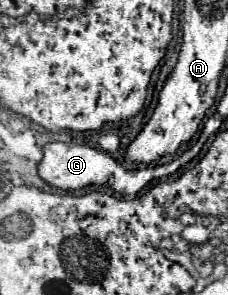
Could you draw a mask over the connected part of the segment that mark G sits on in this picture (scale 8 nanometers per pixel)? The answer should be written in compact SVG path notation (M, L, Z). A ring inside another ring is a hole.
M204 129L204 133L200 135L200 139L188 149L184 151L180 157L176 157L174 161L170 163L164 163L164 165L148 165L148 167L142 167L142 169L124 169L118 161L114 161L112 155L100 151L100 149L92 149L88 145L76 145L76 143L62 143L62 141L54 141L54 143L48 143L44 145L44 159L40 161L38 165L38 175L48 181L50 185L58 187L58 189L66 189L66 191L74 191L74 189L82 189L82 187L88 187L88 185L108 185L112 191L118 191L122 195L130 195L134 197L142 187L146 187L152 179L160 179L160 177L168 177L172 175L174 171L178 171L182 165L186 165L188 161L192 161L206 137L210 135L208 129Z

